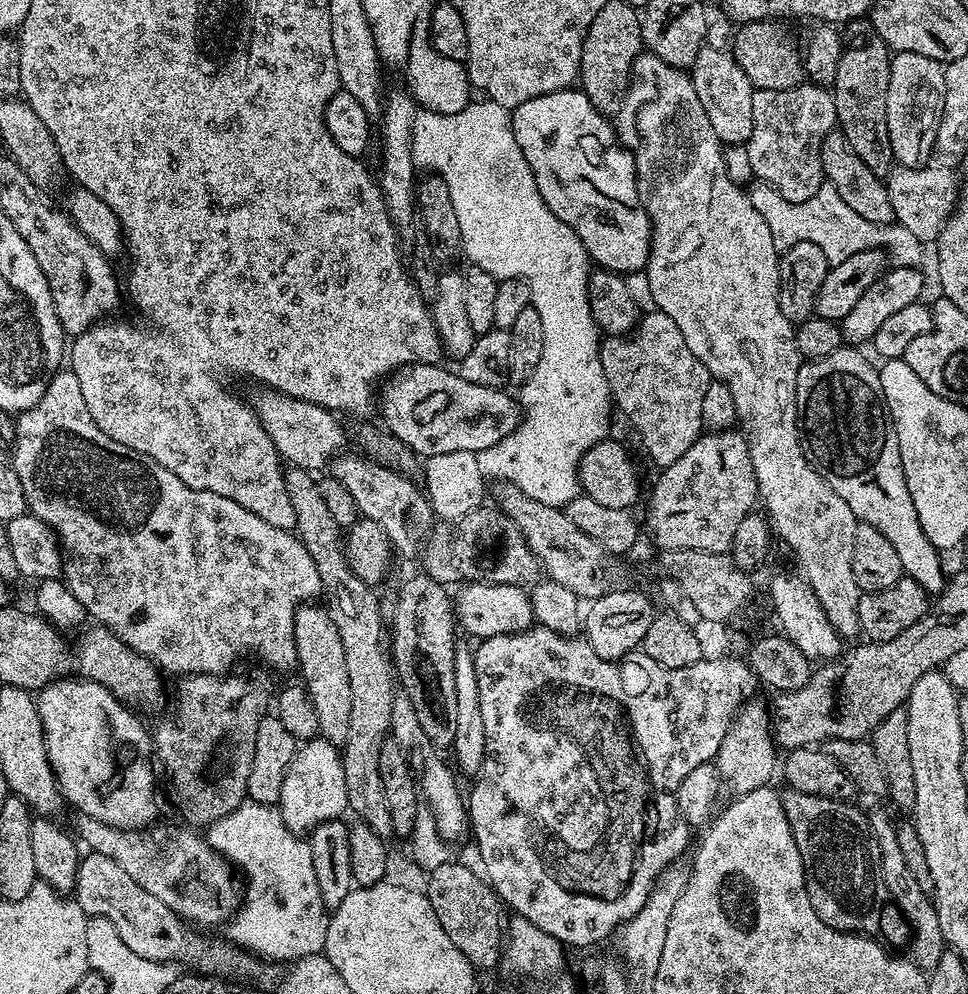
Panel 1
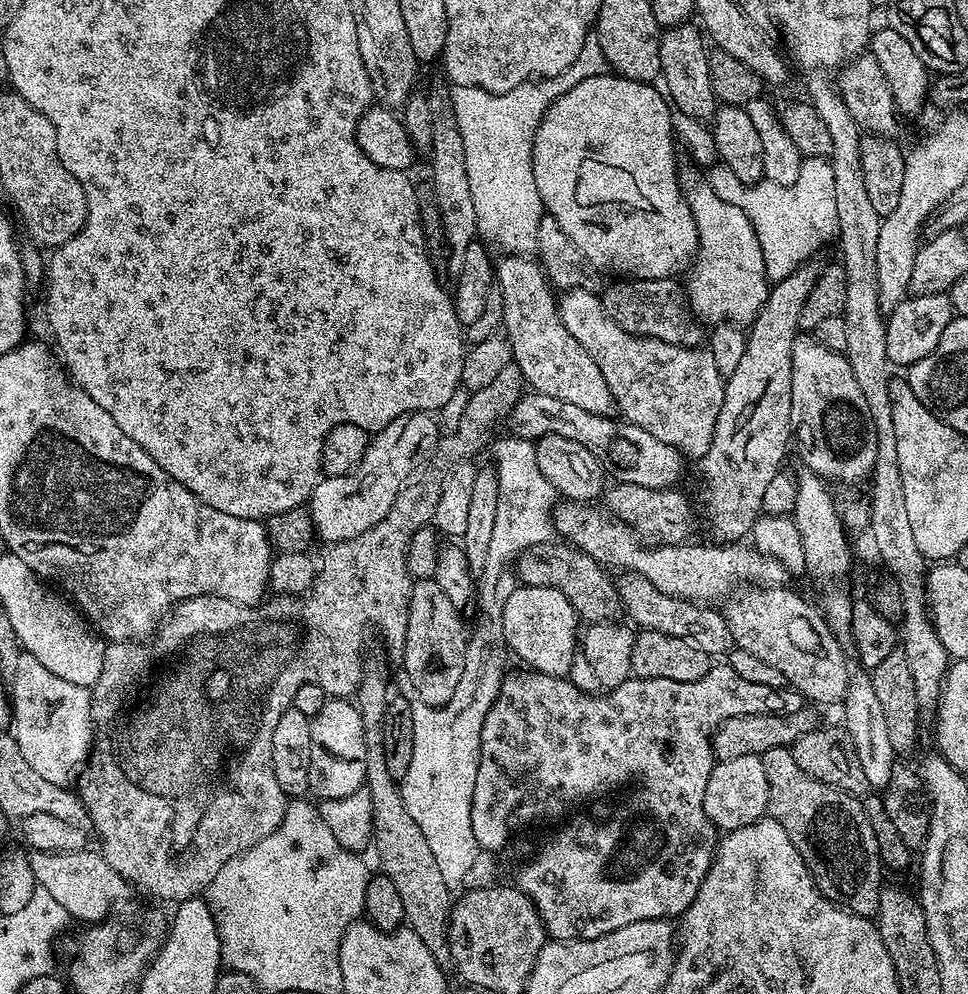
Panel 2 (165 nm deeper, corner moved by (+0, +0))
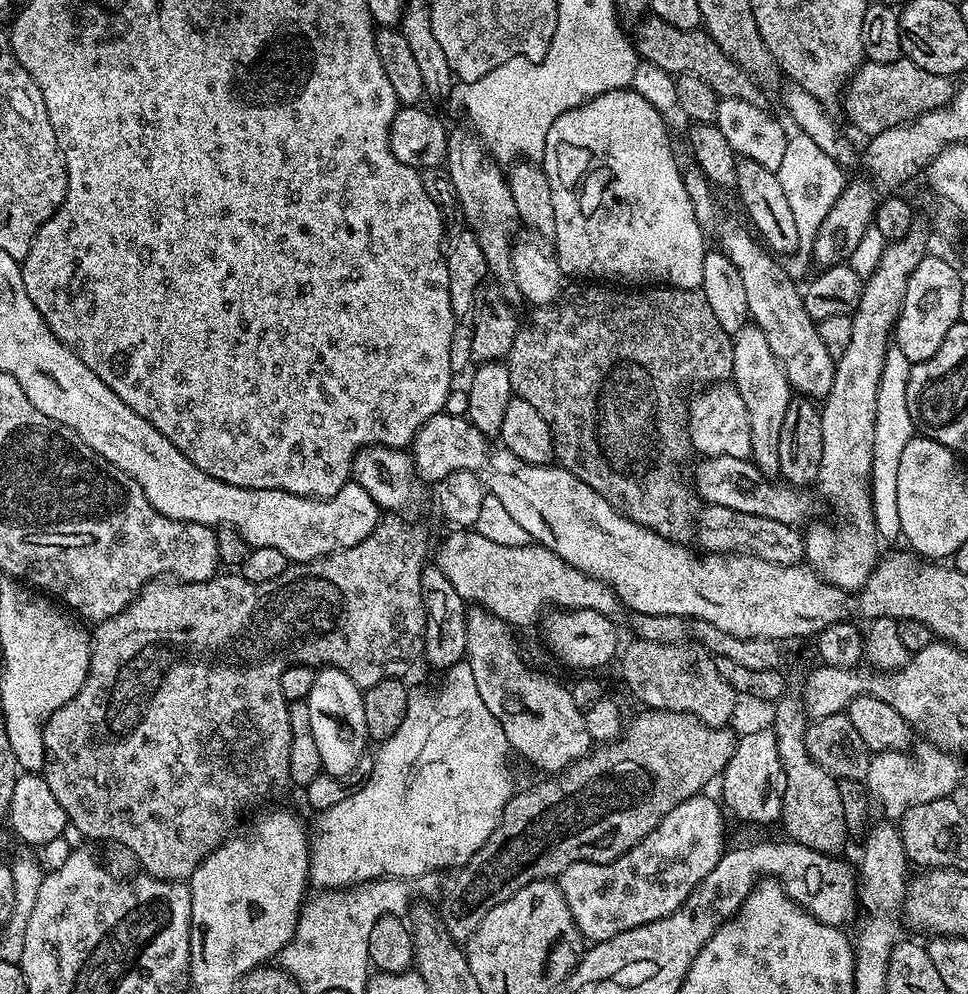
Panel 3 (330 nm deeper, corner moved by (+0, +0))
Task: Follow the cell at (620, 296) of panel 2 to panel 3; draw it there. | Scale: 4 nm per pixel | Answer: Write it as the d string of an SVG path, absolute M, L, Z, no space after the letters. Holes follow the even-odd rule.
M572 282L561 291L553 304L541 304L531 309L528 321L521 323L516 330L514 346L510 346L506 363L510 370L510 382L513 393L519 399L530 402L538 414L550 426L554 456L559 467L570 470L586 486L598 490L606 502L616 507L616 511L628 516L636 524L654 530L667 540L675 544L688 544L694 536L694 525L698 520L697 497L693 489L684 481L680 467L690 453L690 441L686 427L686 396L680 393L683 384L700 384L696 386L711 386L717 382L728 382L732 379L734 370L734 350L732 349L732 336L722 330L714 310L710 310L710 302L706 302L706 294L698 288L669 288L667 286L648 286L643 290L621 290L616 286L601 286L596 282Z

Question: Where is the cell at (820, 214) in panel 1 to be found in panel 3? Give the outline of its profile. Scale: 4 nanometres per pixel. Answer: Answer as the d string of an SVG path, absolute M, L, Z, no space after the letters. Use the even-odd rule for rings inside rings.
M799 134L788 137L786 154L782 157L782 166L778 173L783 193L789 203L791 213L794 214L795 225L798 228L799 247L811 249L812 239L818 234L818 226L822 226L822 218L830 214L834 202L842 194L846 183L845 169L830 158L811 138Z

